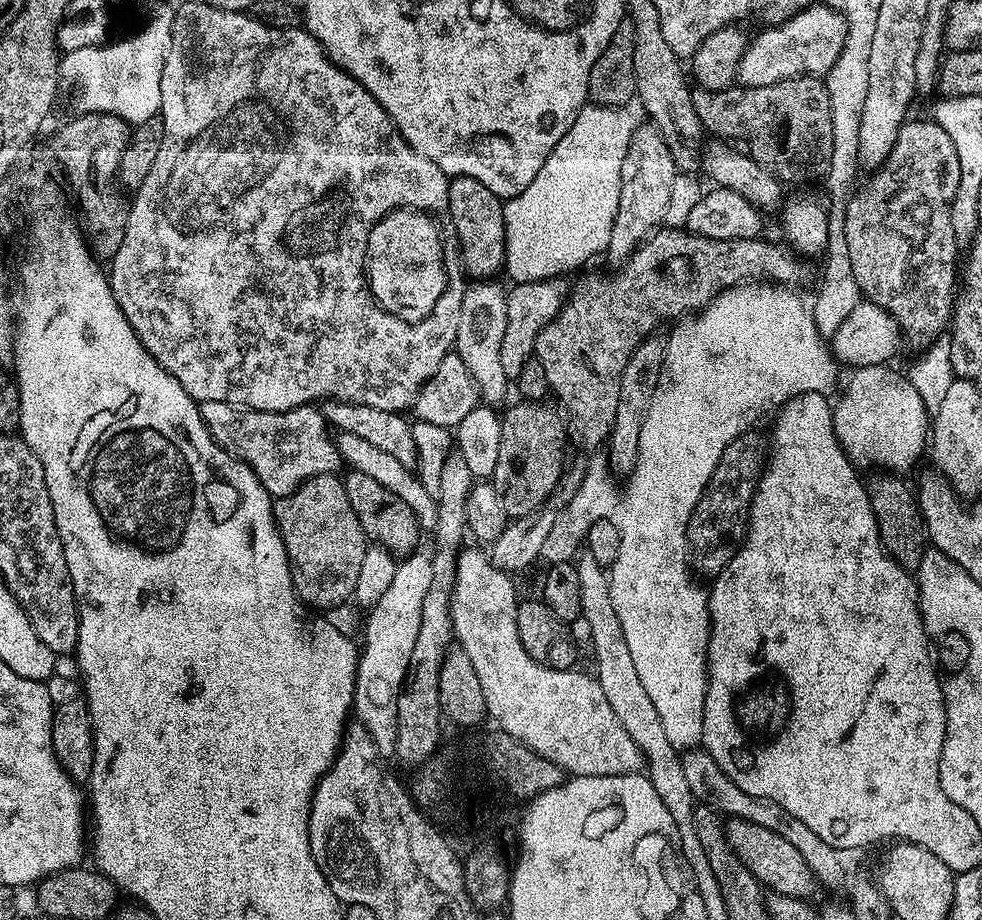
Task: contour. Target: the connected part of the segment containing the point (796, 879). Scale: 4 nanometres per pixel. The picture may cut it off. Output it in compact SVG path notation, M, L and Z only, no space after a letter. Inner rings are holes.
M729 819L724 826L724 837L730 842L734 854L754 874L754 878L768 892L790 894L790 898L808 900L818 889L816 875L806 866L806 858L782 834L774 834L774 830L766 830L766 826L758 826L754 822Z

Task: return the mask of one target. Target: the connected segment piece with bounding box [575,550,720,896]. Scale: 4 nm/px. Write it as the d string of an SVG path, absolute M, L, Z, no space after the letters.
M584 550L575 561L578 570L578 586L582 590L582 606L580 614L583 623L588 623L592 631L592 652L596 655L594 675L600 689L606 694L606 702L610 702L610 710L614 710L618 722L630 738L634 738L634 746L644 755L648 781L658 790L658 798L662 798L662 806L670 810L670 818L674 818L676 829L680 835L680 852L690 866L690 874L694 878L696 888L701 895L710 896L719 893L718 878L714 878L714 870L710 870L710 861L706 858L706 850L702 850L702 842L698 842L696 833L696 810L698 801L686 783L686 774L682 771L682 756L675 746L666 738L666 730L662 727L662 718L658 718L658 710L654 710L654 702L650 702L642 681L638 678L638 670L634 667L634 658L630 658L630 646L626 646L626 638L622 634L622 622L618 622L618 614L612 601L612 585L607 571L598 562L594 562L594 554Z

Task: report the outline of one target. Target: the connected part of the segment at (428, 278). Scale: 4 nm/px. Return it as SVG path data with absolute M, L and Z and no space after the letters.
M396 209L370 232L365 275L376 303L399 320L417 324L427 319L448 287L442 240L432 218L417 209Z

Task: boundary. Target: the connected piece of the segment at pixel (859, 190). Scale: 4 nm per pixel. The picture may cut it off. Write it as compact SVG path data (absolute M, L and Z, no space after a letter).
M909 119L900 127L898 138L890 150L890 154L880 164L880 167L871 173L872 176L864 185L862 183L853 191L846 206L846 250L850 254L850 267L854 269L854 282L858 282L861 297L869 304L876 304L882 310L886 310L896 320L901 333L912 344L927 346L935 340L941 339L940 332L949 327L952 319L952 305L954 293L958 288L958 260L956 264L956 243L958 237L952 221L952 203L960 189L960 163L958 162L958 150L954 150L954 142L950 142L950 134L942 130L942 126L936 124L935 119L928 120Z

